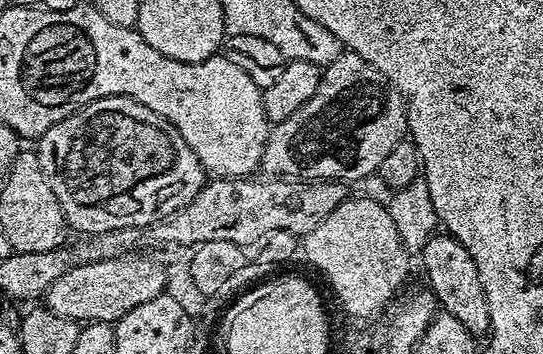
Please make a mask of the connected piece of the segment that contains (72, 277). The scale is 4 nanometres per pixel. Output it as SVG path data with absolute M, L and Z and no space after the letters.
M123 255L100 263L72 267L48 287L44 305L56 315L79 323L117 323L121 317L128 315L128 311L132 311L132 307L140 307L140 303L156 299L166 288L166 269L160 262L153 261L150 255Z

